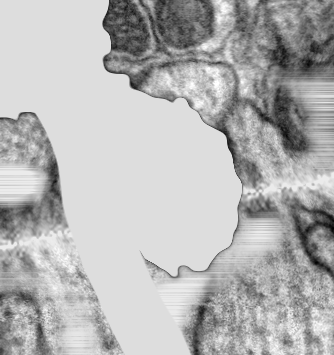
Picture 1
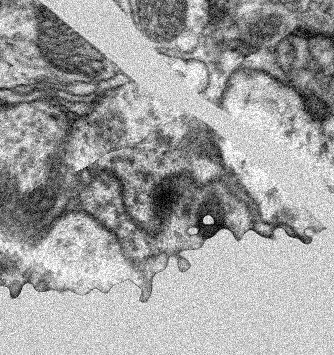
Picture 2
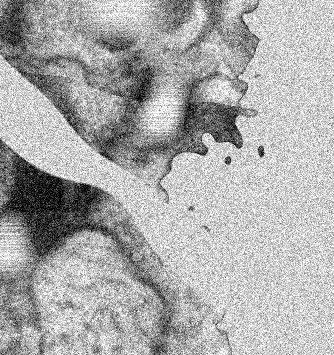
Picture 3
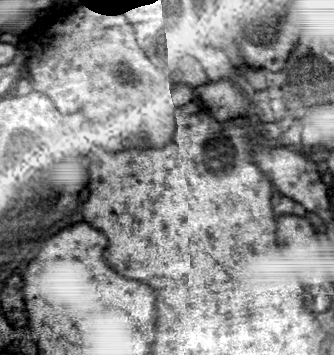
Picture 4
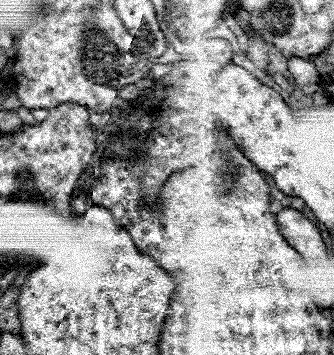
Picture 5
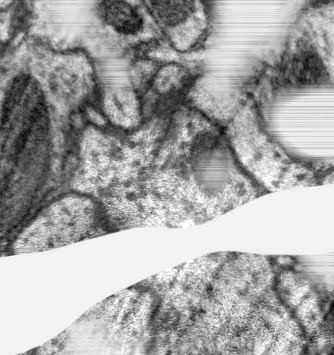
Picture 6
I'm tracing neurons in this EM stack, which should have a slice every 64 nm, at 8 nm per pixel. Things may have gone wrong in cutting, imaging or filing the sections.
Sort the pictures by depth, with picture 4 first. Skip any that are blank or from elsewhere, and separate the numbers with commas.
4, 6, 3, 5, 2, 1

